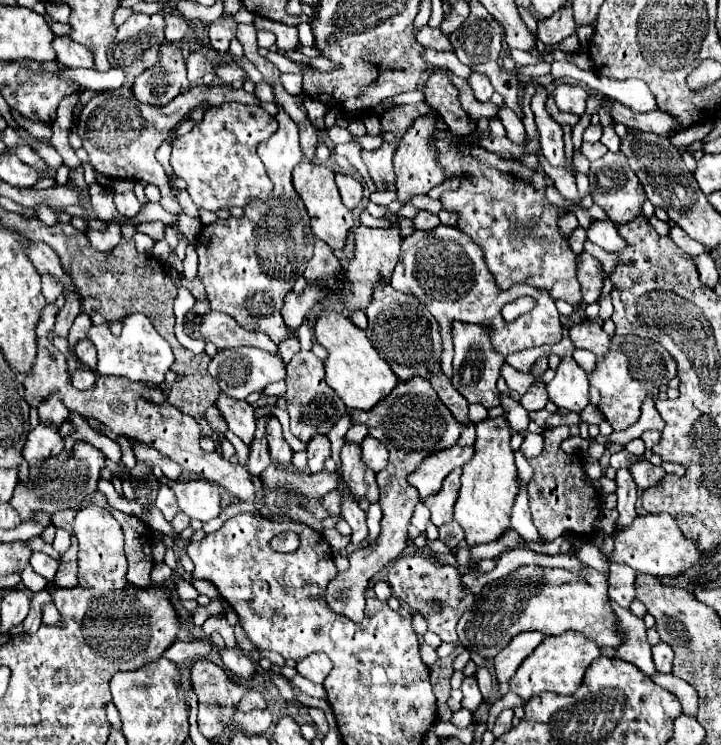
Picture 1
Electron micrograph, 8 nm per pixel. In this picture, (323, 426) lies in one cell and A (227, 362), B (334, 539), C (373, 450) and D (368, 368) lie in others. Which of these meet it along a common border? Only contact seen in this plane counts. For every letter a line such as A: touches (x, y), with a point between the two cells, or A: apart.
A: touches (286, 371)
B: apart
C: apart
D: touches (332, 388)

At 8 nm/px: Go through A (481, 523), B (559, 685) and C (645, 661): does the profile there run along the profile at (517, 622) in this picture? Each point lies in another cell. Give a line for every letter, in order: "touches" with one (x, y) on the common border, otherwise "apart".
A: apart
B: touches (577, 632)
C: touches (621, 624)

